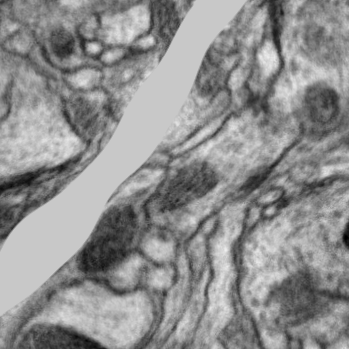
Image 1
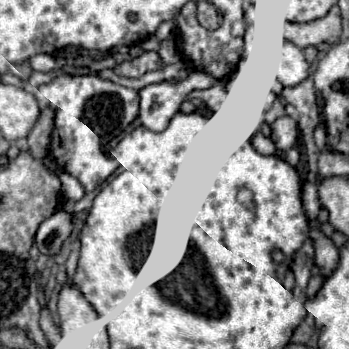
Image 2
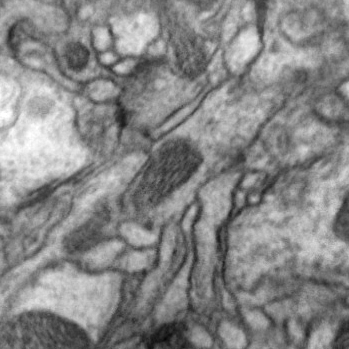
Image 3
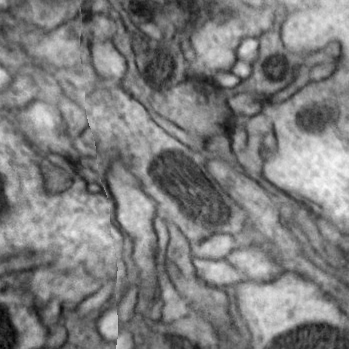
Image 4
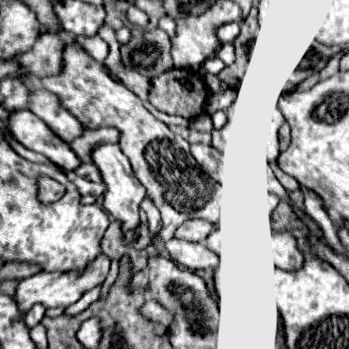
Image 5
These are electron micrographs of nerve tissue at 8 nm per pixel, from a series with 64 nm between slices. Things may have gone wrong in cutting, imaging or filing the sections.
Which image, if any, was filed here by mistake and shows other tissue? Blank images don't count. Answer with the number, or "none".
2

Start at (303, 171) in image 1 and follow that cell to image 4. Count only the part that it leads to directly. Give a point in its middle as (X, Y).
(73, 121)

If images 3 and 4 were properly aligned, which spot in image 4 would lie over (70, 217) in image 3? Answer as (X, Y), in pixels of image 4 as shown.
(280, 229)

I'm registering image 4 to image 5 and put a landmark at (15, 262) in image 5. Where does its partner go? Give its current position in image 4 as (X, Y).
(26, 252)

